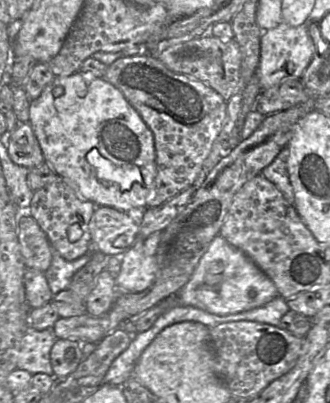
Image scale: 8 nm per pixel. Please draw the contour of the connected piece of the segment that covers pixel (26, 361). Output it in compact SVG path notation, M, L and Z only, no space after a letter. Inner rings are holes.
M29 325L21 340L16 368L32 375L45 373L54 376L50 352L57 339L52 329L36 330Z

